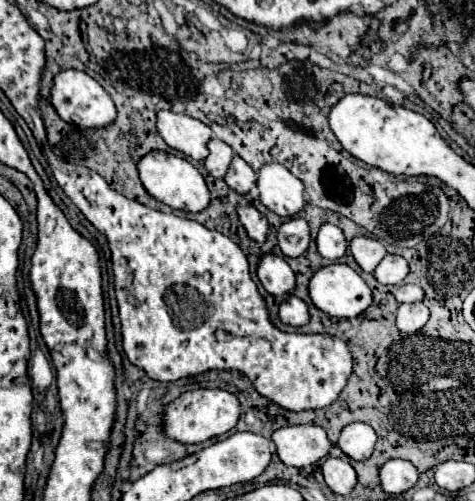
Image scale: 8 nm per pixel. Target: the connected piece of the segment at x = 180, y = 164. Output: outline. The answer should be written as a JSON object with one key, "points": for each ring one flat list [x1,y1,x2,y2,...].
{"points":[[149,152,139,162,139,176,141,176,145,190,155,200,161,200,163,204,171,206,173,210,183,210,183,212,195,214,195,212,201,212,209,206,211,196,209,196,209,188,205,184,205,178,185,158,179,158,179,156,173,156,167,152]]}

